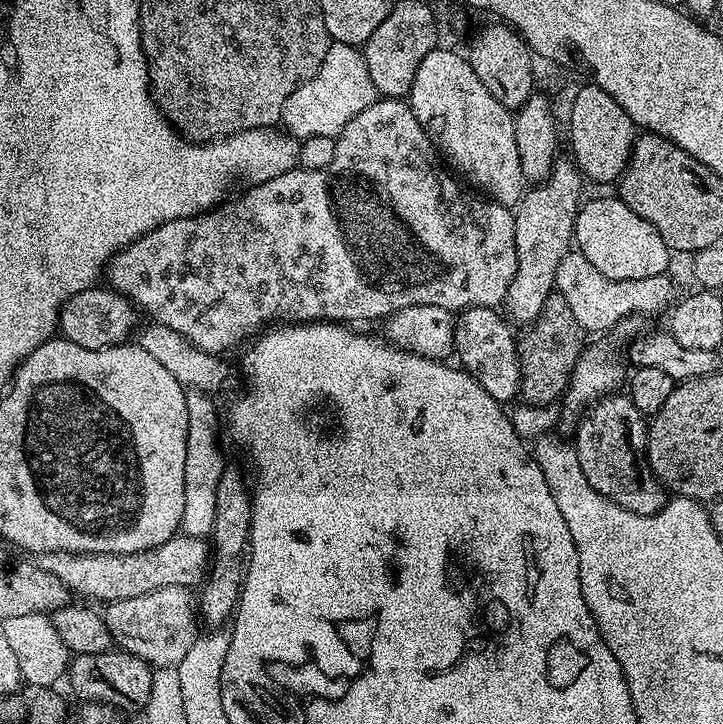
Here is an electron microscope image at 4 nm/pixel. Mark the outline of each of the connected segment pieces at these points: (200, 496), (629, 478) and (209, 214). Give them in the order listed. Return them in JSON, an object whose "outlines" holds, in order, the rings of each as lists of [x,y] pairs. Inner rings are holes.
{"outlines":[[[[185,391],[186,414],[188,415],[188,433],[186,434],[186,474],[184,475],[184,507],[183,535],[208,538],[214,526],[214,502],[218,482],[222,478],[226,461],[220,453],[220,440],[216,437],[216,404],[209,393]]],[[[627,394],[605,396],[579,417],[574,447],[586,482],[610,502],[634,514],[654,514],[666,502],[666,489],[648,469],[649,421]]],[[[377,98],[340,131],[335,141],[334,162],[330,162],[330,166],[322,170],[306,170],[297,166],[286,174],[278,174],[269,180],[253,183],[252,189],[240,200],[240,216],[234,209],[224,209],[224,206],[220,206],[215,210],[202,212],[199,216],[187,216],[174,222],[166,222],[130,242],[127,248],[120,249],[112,257],[106,269],[106,280],[112,291],[127,296],[129,302],[136,305],[143,315],[144,312],[148,315],[149,321],[182,334],[182,338],[186,338],[203,352],[213,354],[224,354],[227,348],[234,347],[244,339],[247,341],[255,337],[273,322],[380,322],[398,310],[406,310],[410,306],[442,306],[463,310],[496,308],[503,305],[518,266],[514,238],[516,218],[513,209],[505,208],[503,204],[480,194],[476,194],[472,200],[473,193],[451,171],[444,172],[445,165],[438,155],[437,145],[432,143],[418,118],[414,118],[411,107],[403,99]]]]}

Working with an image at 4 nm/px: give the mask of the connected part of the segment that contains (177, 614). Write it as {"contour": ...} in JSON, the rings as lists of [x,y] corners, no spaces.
{"contour":[[[166,586],[166,590],[154,590],[139,598],[113,600],[105,608],[102,615],[113,645],[142,658],[153,669],[175,668],[186,658],[198,635],[198,608],[193,593],[182,586]]]}

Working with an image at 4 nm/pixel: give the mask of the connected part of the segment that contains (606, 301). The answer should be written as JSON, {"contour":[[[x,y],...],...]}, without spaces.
{"contour":[[[569,250],[562,258],[556,271],[555,291],[563,296],[571,313],[578,320],[585,333],[608,332],[615,324],[623,322],[627,316],[652,316],[655,312],[671,309],[672,300],[671,275],[654,278],[634,278],[633,280],[615,280],[606,278],[596,267],[590,266],[578,250]]]}

